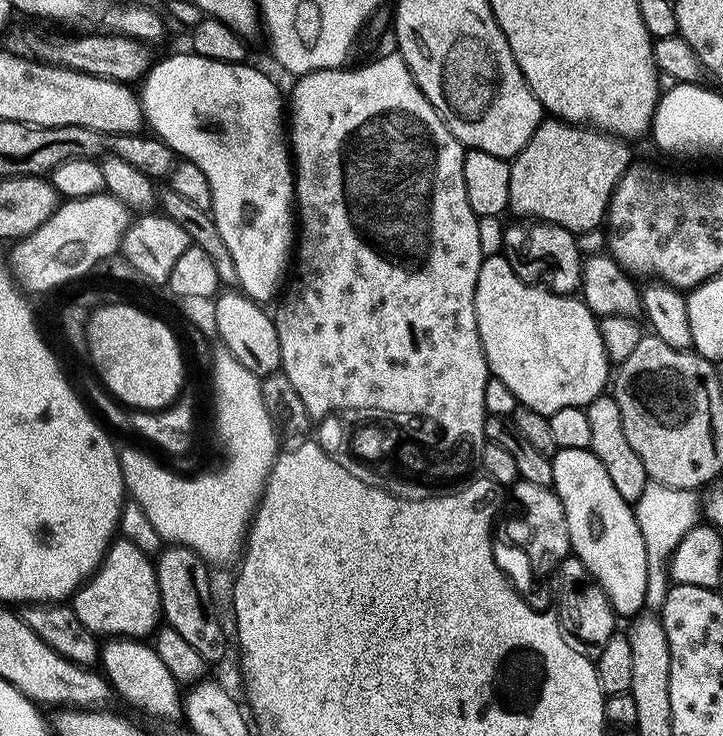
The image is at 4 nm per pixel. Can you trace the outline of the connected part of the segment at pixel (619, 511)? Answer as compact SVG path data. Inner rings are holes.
M562 448L551 457L551 461L553 466L551 487L558 494L558 498L562 502L562 510L566 512L566 526L570 532L570 542L572 543L571 555L577 556L580 559L585 573L591 577L597 588L601 588L608 595L608 601L612 604L612 610L616 613L617 617L635 617L645 607L645 600L647 598L647 558L646 546L643 545L642 531L639 530L638 522L633 512L633 505L625 502L622 494L618 494L618 490L614 490L614 482L610 482L610 474L606 474L606 466L602 466L602 462L598 462L598 458L589 449L566 450Z

